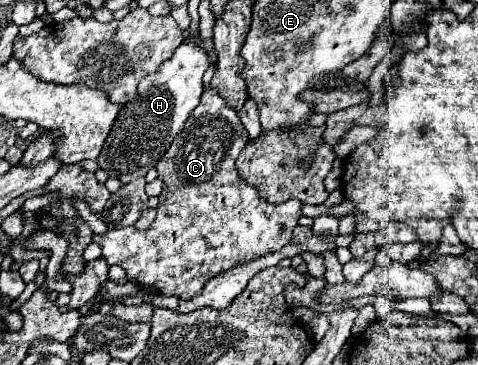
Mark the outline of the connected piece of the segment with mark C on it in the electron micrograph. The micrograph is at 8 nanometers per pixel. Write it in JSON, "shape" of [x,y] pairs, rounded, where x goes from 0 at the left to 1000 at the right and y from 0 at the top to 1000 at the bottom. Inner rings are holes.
{"shape":[[[431,241],[423,252],[418,285],[402,301],[381,362],[364,378],[360,400],[326,449],[331,488],[343,499],[335,559],[326,570],[326,603],[305,630],[264,619],[255,630],[226,630],[222,641],[197,647],[197,663],[213,674],[218,712],[230,729],[255,729],[268,762],[289,778],[314,784],[347,811],[397,822],[427,789],[427,778],[439,762],[498,723],[523,718],[540,701],[590,679],[607,658],[611,630],[619,625],[623,597],[632,592],[632,559],[623,548],[603,548],[582,564],[565,559],[556,548],[544,548],[531,510],[502,493],[494,466],[494,433],[502,411],[515,400],[515,389],[519,362],[502,334],[498,307],[469,285],[469,268],[456,258],[456,247]]]}

